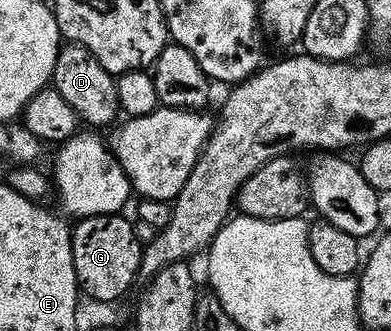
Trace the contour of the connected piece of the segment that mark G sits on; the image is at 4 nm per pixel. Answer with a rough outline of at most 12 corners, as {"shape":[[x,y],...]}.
{"shape":[[125,214],[72,225],[77,287],[117,300],[138,279],[143,245]]}

